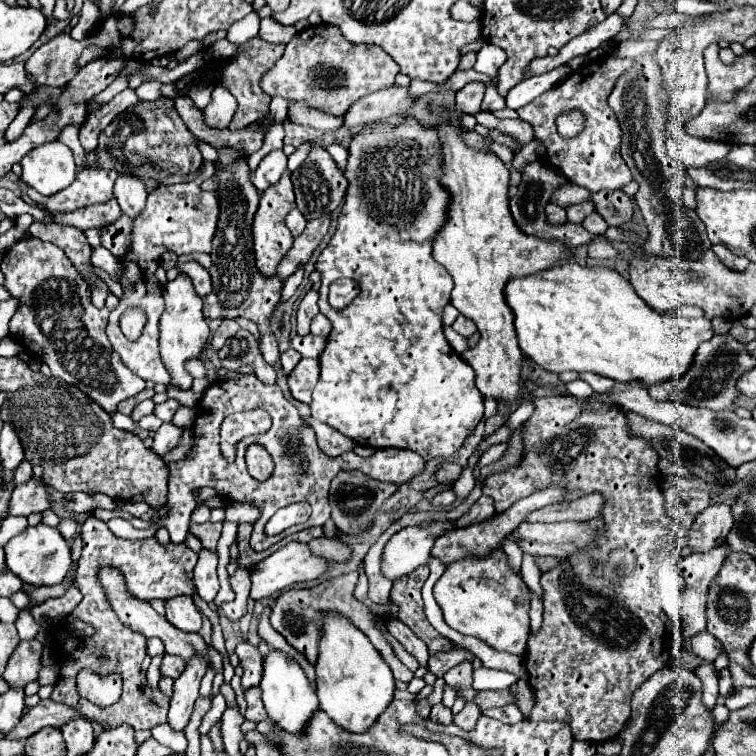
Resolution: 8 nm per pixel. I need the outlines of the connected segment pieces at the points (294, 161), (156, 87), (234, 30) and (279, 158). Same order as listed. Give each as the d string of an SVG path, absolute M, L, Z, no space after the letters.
M306 141L306 143L302 143L300 147L296 147L296 151L288 157L288 169L290 169L290 171L298 169L300 163L304 163L304 159L308 157L308 151L312 151L312 147L320 147L320 145L312 143L312 141Z
M146 81L136 91L138 91L138 97L146 99L146 101L154 101L154 99L162 97L162 93L160 93L160 81Z
M252 11L248 15L248 21L240 19L228 29L228 41L232 41L232 43L246 43L248 39L252 39L258 33L258 27L260 27L260 17L258 17L256 11Z
M270 151L258 165L258 169L254 171L252 183L254 187L262 193L266 191L270 185L274 185L282 173L286 171L286 155L282 151Z

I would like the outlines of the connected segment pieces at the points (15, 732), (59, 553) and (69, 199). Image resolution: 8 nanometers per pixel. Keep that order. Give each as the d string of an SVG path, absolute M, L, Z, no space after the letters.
M42 699L36 707L30 707L22 717L20 723L4 735L4 739L26 739L28 735L36 733L42 727L62 727L72 717L80 713L64 703L54 703L52 699Z
M38 523L34 527L28 527L24 533L12 537L6 543L6 565L8 569L18 575L24 583L42 587L42 585L58 585L64 581L72 559L70 559L70 543L60 535L56 527Z
M84 167L76 173L76 179L70 187L58 191L56 195L44 197L38 191L30 189L30 197L52 213L68 213L80 207L94 203L108 203L114 199L112 187L116 181L116 171L104 171L100 167Z

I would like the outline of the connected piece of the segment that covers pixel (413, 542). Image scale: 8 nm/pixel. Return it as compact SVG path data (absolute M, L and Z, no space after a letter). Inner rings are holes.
M452 521L430 523L426 527L404 527L394 533L382 553L382 575L390 581L398 581L416 567L426 565L436 537L448 529L454 529Z

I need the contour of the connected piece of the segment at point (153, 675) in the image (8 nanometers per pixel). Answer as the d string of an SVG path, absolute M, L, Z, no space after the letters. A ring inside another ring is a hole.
M154 657L154 659L152 659L152 665L148 667L148 673L146 673L148 687L156 687L156 689L158 689L158 681L160 681L160 663L162 663L162 657Z

